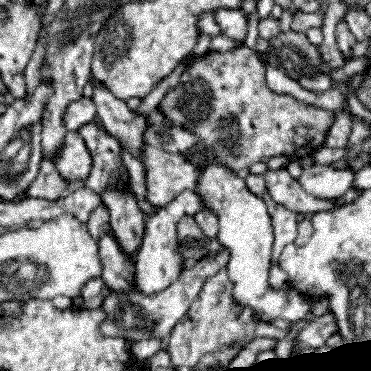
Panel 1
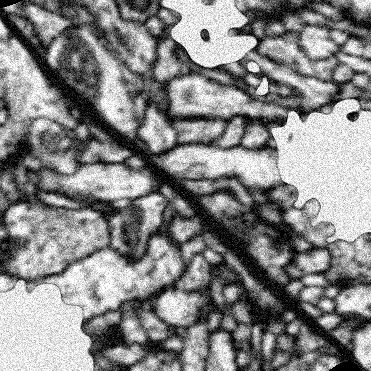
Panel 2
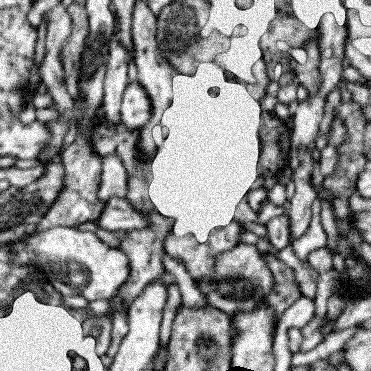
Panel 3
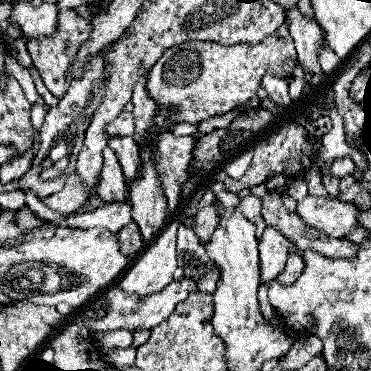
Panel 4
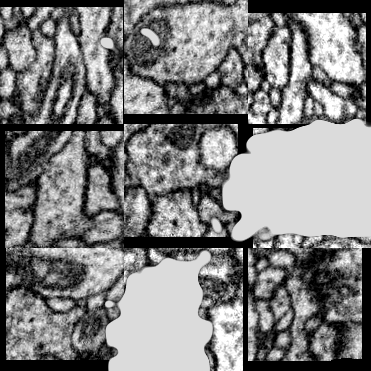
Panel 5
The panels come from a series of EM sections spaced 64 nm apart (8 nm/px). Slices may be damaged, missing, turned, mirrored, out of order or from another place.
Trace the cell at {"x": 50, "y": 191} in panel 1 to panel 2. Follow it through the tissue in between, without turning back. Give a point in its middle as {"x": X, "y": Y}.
{"x": 167, "y": 64}

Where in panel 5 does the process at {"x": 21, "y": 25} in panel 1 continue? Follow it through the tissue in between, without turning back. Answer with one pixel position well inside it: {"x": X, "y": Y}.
{"x": 30, "y": 87}

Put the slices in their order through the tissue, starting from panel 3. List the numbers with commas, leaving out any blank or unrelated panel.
3, 5, 2, 4, 1

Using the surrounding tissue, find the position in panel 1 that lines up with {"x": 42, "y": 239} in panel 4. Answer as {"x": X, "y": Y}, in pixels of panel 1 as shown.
{"x": 23, "y": 229}

